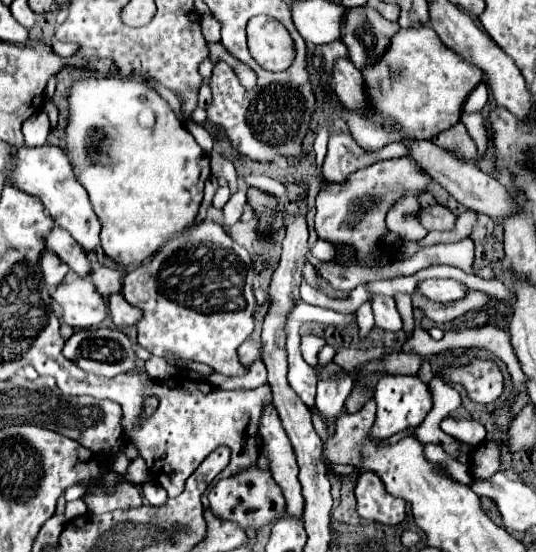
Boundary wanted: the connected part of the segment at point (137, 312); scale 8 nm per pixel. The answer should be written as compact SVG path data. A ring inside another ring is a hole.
M115 293L109 297L109 309L111 309L111 319L117 327L137 325L139 319L143 317L143 311L139 307L133 307L131 303L127 303L121 293Z

